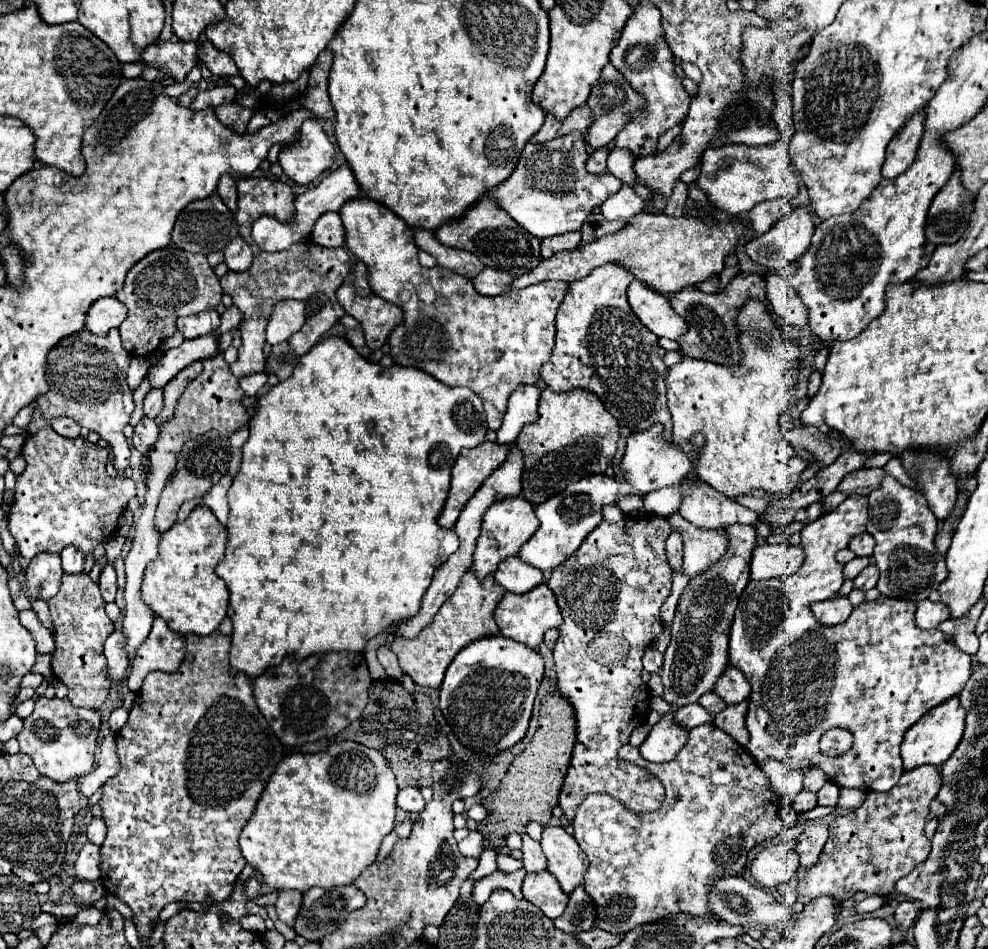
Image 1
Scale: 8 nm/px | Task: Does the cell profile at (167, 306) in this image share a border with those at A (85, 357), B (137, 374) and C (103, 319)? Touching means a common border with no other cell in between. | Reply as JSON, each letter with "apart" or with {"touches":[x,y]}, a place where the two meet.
{"A":{"touches":[122,343]},"B":{"touches":[139,355]},"C":{"touches":[125,309]}}

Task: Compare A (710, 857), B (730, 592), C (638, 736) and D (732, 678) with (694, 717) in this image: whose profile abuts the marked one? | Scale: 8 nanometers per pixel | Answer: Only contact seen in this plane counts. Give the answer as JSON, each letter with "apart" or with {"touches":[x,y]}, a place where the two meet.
{"A":{"touches":[700,724]},"B":{"touches":[686,704]},"C":"apart","D":"apart"}

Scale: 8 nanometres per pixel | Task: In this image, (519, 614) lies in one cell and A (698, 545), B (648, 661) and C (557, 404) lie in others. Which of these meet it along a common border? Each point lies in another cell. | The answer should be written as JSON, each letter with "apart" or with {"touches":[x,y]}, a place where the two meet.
{"A":"apart","B":"apart","C":"apart"}

